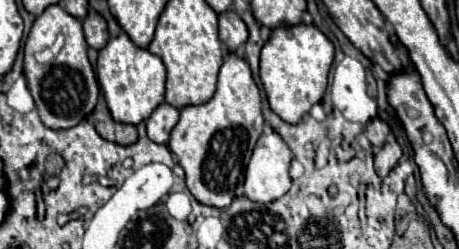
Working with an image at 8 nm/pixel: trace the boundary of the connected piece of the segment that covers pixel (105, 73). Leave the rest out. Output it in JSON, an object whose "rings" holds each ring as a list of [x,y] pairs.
{"rings":[[[118,35],[106,43],[102,51],[98,51],[98,67],[96,67],[98,83],[104,93],[106,105],[116,123],[138,125],[146,121],[152,111],[164,101],[164,83],[166,83],[166,67],[160,57],[148,53],[148,49],[136,47],[128,35]]]}

